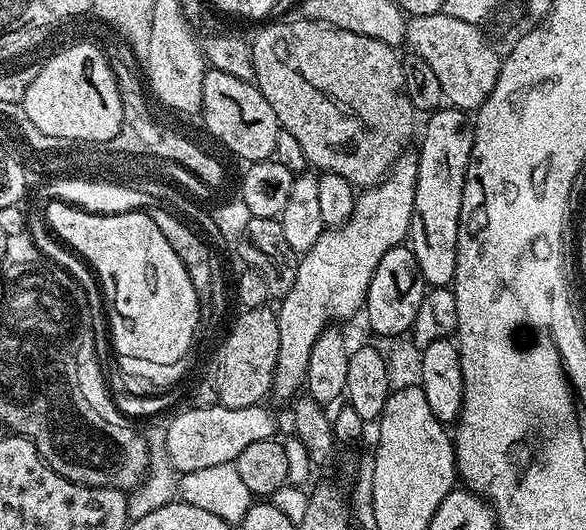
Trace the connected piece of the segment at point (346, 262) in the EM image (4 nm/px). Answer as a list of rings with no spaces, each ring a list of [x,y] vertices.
[[[408,149],[399,156],[398,161],[391,167],[391,171],[379,183],[373,187],[360,190],[355,197],[355,208],[349,217],[349,221],[345,221],[339,227],[324,229],[321,237],[317,237],[317,245],[313,245],[313,249],[302,252],[301,258],[298,260],[296,269],[296,283],[293,285],[289,293],[281,299],[277,307],[279,324],[277,325],[277,333],[281,333],[281,349],[277,351],[277,369],[275,370],[275,380],[271,386],[274,398],[294,400],[300,394],[301,388],[307,382],[307,370],[309,369],[309,353],[313,353],[313,344],[317,342],[317,337],[321,337],[321,333],[326,327],[338,324],[338,319],[351,319],[355,314],[364,310],[367,302],[367,290],[369,289],[369,281],[373,277],[373,269],[377,269],[377,261],[381,261],[381,257],[385,257],[385,253],[389,253],[389,249],[400,246],[408,238],[411,230],[411,218],[413,217],[413,201],[417,193],[417,161],[418,154],[414,150]]]

